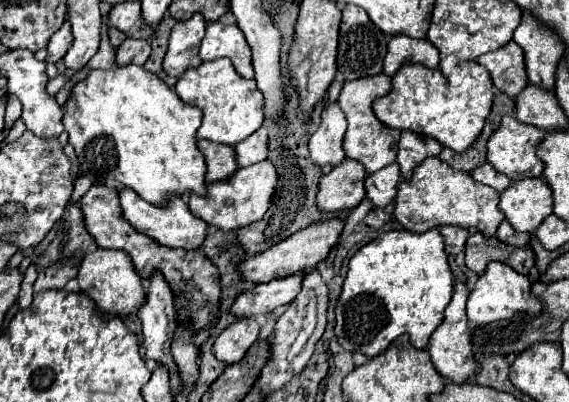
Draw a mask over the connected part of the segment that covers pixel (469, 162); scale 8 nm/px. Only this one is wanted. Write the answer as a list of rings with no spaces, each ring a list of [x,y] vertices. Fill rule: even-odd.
[[[486,120],[482,134],[478,136],[478,140],[476,140],[468,150],[464,150],[464,152],[458,154],[458,152],[454,152],[454,150],[450,150],[450,148],[442,148],[440,158],[442,158],[446,164],[450,164],[452,168],[458,168],[458,170],[462,170],[462,172],[474,170],[476,166],[480,166],[480,164],[486,162],[486,142],[488,142],[490,134],[492,134],[496,128],[498,128],[496,124],[492,124],[490,120]]]

